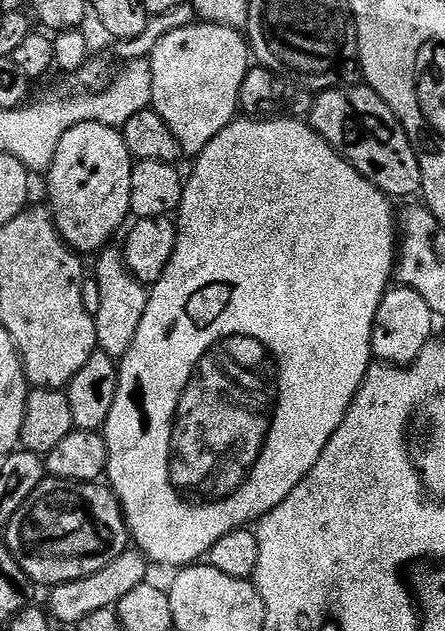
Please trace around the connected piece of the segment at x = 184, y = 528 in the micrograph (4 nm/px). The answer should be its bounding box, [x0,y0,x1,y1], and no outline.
[104,118,400,566]

